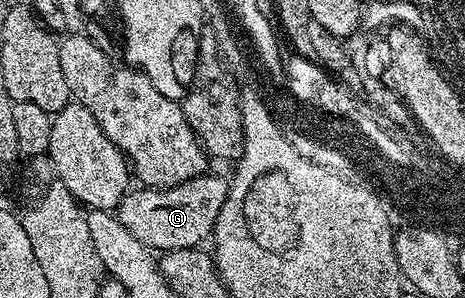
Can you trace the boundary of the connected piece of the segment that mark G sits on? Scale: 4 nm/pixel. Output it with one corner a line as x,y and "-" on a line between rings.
206,173
191,181
183,181
174,187
146,187
130,190
121,198
115,208
117,220
132,235
139,237
139,241
144,247
157,253
187,249
188,247
201,247
204,244
204,239
206,242
212,236
213,226
219,217
219,209
223,209
223,201
227,201
227,193
229,192
229,179
226,176
213,174

